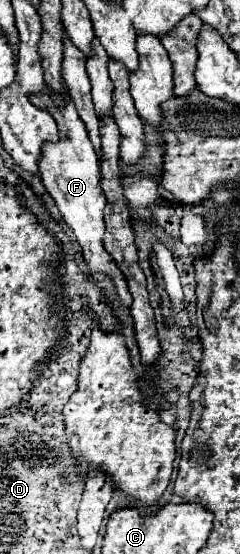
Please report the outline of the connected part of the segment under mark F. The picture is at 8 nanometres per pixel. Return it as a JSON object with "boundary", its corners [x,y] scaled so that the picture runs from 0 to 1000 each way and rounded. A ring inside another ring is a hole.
{"boundary":[[[188,157],[179,164],[129,171],[129,186],[204,200],[213,211],[246,226],[246,258],[179,262],[179,283],[163,283],[171,327],[188,334],[188,341],[204,345],[204,352],[221,356],[221,363],[238,366],[271,403],[313,421],[321,439],[346,449],[346,464],[354,464],[363,478],[404,486],[404,489],[446,493],[471,504],[513,551],[538,554],[554,547],[554,536],[529,522],[529,507],[521,507],[504,486],[488,482],[488,475],[471,471],[471,464],[429,446],[429,421],[438,421],[429,377],[438,377],[446,363],[438,363],[421,334],[413,334],[413,301],[404,301],[413,287],[404,287],[404,276],[396,276],[379,255],[363,247],[363,233],[354,233],[346,218],[329,218],[329,208],[313,204],[313,190],[288,175],[263,182],[263,190],[229,190],[213,161]]]}

